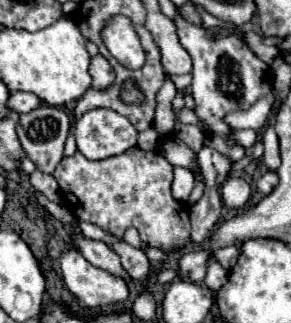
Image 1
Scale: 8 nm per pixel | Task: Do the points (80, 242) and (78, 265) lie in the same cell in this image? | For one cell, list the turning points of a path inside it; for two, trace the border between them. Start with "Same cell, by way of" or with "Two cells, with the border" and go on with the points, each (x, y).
Two cells, with the border (72, 246), (80, 250), (84, 258), (92, 266), (101, 268), (111, 275), (119, 276), (129, 284)

